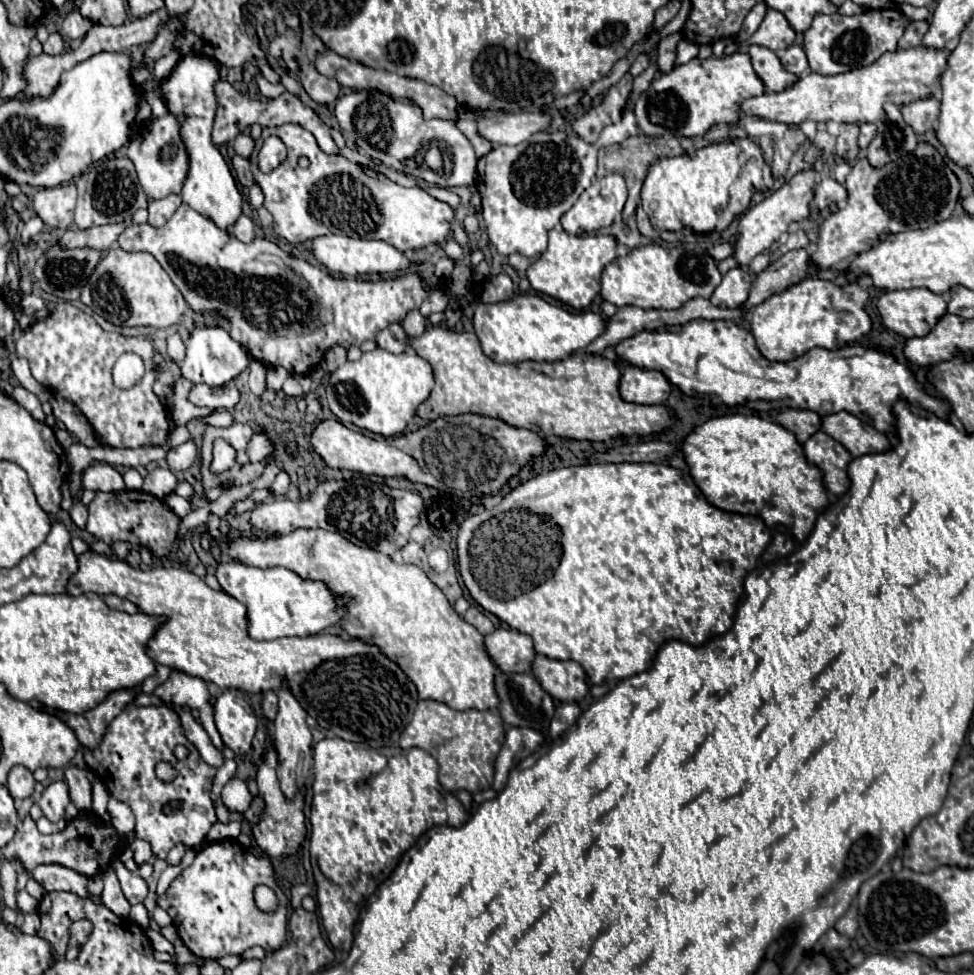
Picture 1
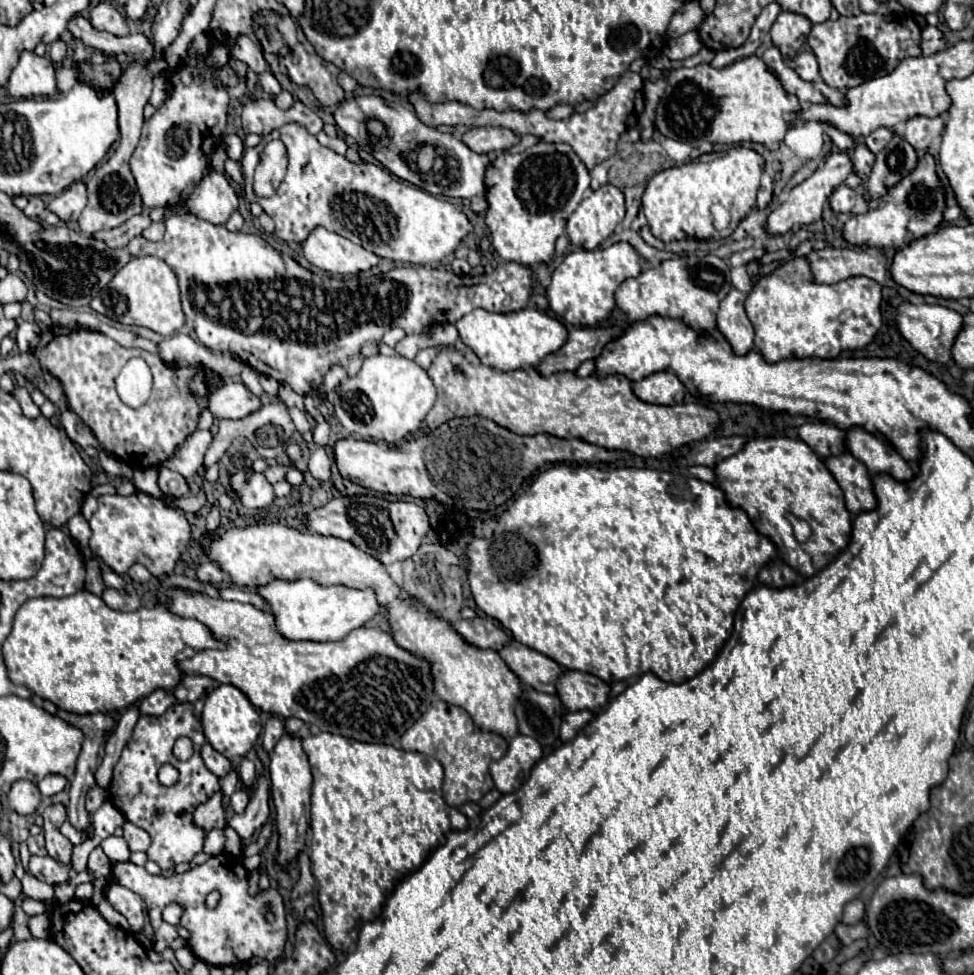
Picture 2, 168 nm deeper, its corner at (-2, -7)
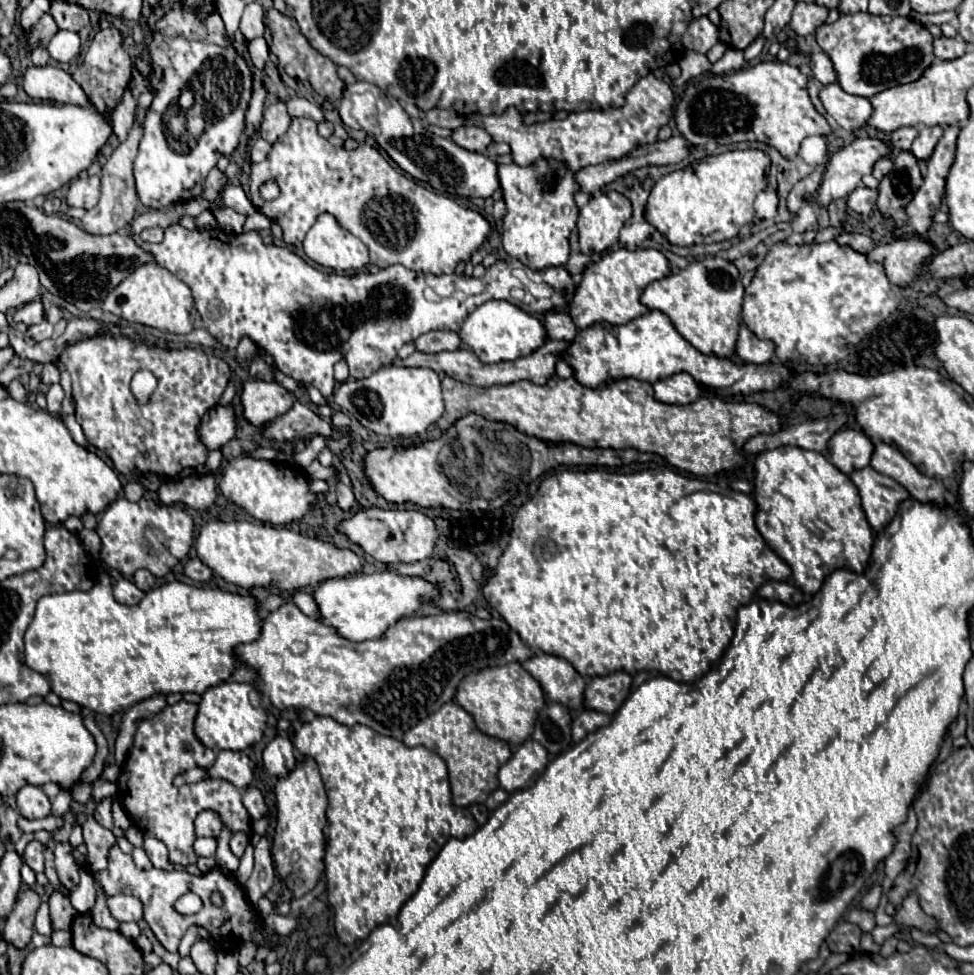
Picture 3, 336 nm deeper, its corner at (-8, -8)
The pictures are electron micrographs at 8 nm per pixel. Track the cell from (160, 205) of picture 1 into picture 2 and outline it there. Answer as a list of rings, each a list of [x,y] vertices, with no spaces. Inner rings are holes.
[[[153,222],[147,230],[141,232],[141,236],[147,238],[147,240],[161,240],[163,234],[165,234],[165,224],[163,222]]]

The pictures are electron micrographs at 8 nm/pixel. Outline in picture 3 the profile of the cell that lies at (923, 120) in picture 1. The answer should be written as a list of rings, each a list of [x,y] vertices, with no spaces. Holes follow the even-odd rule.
[[[921,127],[911,147],[913,155],[917,159],[929,159],[941,135],[943,135],[943,127]]]

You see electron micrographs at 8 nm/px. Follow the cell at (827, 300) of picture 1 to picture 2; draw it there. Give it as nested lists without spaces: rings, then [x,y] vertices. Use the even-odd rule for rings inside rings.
[[[795,256],[751,286],[745,312],[755,328],[755,346],[765,360],[829,360],[843,350],[857,350],[873,340],[883,322],[881,298],[881,284],[867,276],[851,276],[837,284],[815,284],[809,260]]]

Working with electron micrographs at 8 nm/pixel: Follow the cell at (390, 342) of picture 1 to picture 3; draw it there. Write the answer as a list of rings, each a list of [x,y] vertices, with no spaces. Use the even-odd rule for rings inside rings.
[[[431,331],[423,333],[415,341],[415,349],[421,353],[439,353],[439,351],[455,351],[461,345],[461,337],[455,331]]]

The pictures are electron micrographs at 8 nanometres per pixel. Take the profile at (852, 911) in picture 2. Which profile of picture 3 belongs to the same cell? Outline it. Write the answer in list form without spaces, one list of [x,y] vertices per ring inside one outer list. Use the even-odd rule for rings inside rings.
[[[873,887],[867,895],[861,897],[861,903],[859,907],[867,909],[867,911],[875,911],[877,905],[879,905],[879,899],[881,899],[881,887]]]

